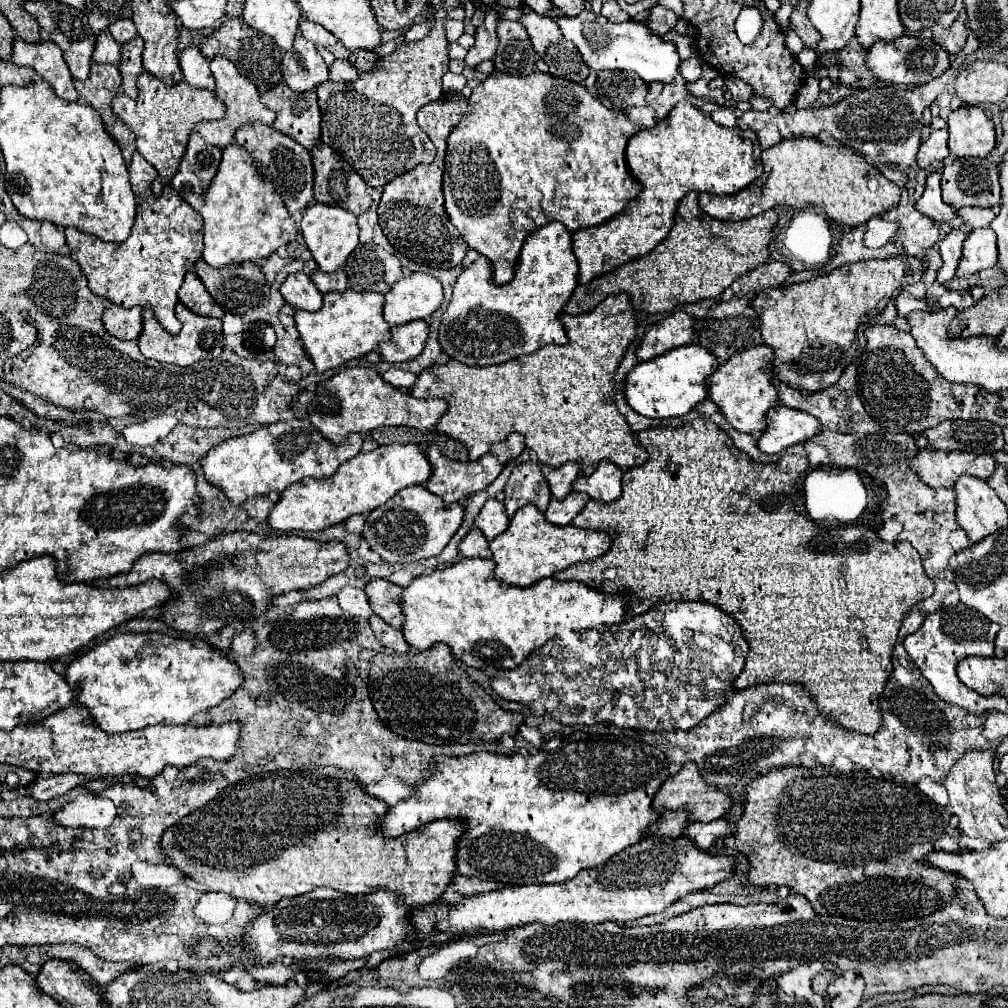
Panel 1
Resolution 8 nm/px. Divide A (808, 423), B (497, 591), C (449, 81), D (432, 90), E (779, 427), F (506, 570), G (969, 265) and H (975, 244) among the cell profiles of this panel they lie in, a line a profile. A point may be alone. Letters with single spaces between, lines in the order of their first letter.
A E
B
C
D
F
G H

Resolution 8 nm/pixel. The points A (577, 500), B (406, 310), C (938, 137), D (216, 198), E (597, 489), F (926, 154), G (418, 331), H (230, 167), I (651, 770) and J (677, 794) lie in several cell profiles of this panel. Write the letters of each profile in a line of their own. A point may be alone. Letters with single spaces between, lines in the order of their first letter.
A
B
C F
D H
E
G
I
J

